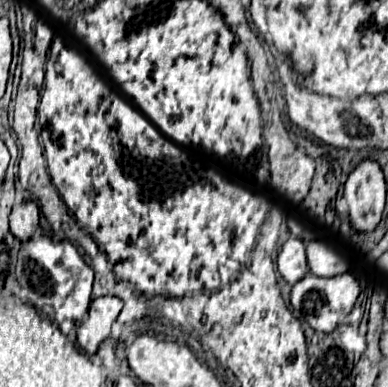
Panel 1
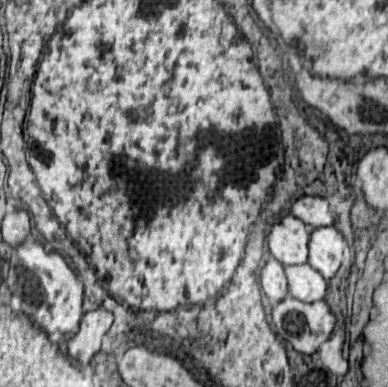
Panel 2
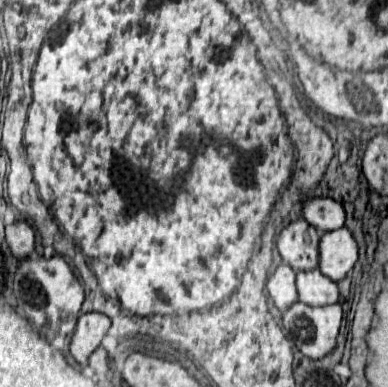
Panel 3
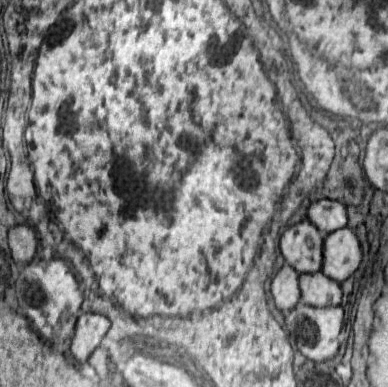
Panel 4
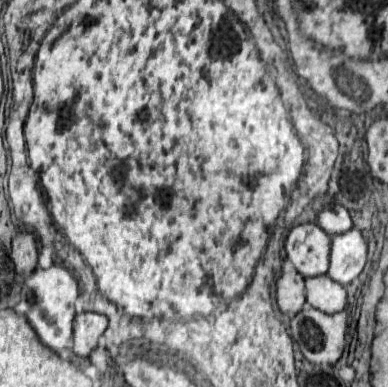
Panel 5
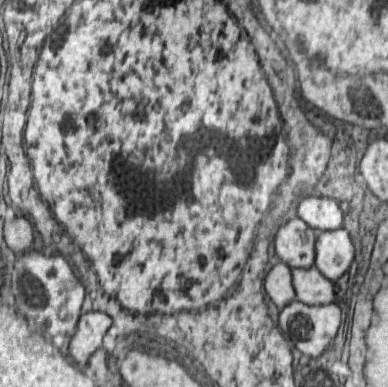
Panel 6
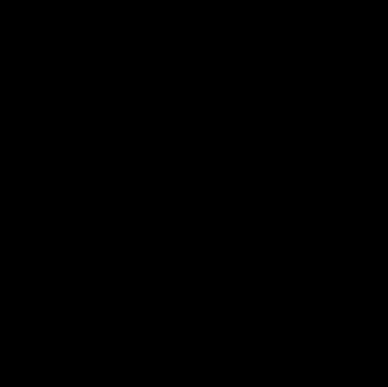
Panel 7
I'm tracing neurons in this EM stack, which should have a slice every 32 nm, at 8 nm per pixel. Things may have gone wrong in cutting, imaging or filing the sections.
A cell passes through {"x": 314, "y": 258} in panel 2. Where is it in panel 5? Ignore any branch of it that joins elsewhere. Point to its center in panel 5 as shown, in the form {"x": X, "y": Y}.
{"x": 348, "y": 255}

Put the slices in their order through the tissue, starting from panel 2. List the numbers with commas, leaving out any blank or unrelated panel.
2, 1, 6, 3, 4, 5

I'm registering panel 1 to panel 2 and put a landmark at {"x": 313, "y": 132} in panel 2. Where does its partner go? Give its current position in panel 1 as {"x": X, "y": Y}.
{"x": 298, "y": 153}

